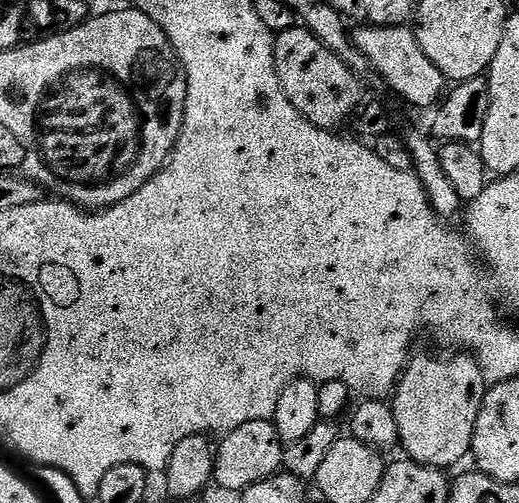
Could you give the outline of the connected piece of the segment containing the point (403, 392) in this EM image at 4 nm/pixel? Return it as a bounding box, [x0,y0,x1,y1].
[392,352,488,471]

